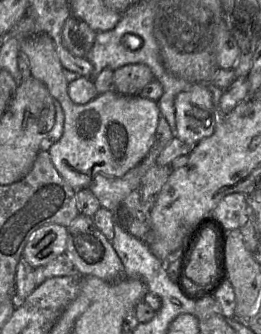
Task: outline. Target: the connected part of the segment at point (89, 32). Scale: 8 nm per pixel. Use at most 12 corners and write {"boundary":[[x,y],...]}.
{"boundary":[[71,16],[61,32],[63,46],[86,58],[97,31]]}

